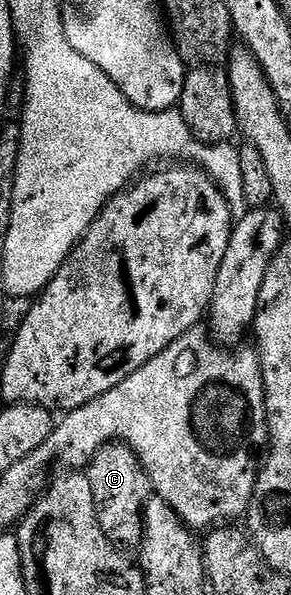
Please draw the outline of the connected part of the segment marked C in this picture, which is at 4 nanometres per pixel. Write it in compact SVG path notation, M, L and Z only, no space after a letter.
M107 444L96 452L86 475L92 488L99 525L108 540L122 550L139 549L144 538L143 508L146 501L151 499L154 489L152 480L141 466L136 452L127 444Z

